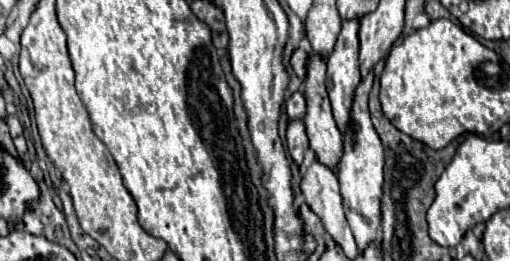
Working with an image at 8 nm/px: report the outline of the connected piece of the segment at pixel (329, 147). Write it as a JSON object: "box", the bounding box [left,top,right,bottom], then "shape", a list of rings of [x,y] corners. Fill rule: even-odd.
{"box":[303,53,343,171],"shape":[[[311,53],[311,57],[307,59],[307,77],[303,83],[303,95],[307,99],[307,113],[303,117],[303,123],[307,127],[309,145],[315,151],[317,159],[335,171],[335,165],[343,153],[343,141],[341,141],[341,131],[337,129],[337,123],[333,119],[329,97],[325,91],[325,59],[319,53]]]}

